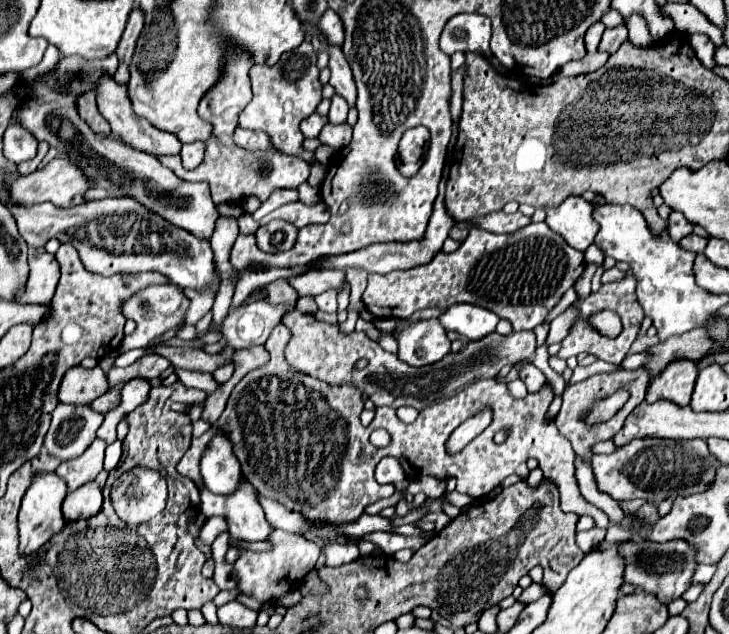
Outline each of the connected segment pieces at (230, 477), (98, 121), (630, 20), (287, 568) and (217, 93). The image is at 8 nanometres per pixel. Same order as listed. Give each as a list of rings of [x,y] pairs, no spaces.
[[[218,433],[200,463],[200,471],[202,477],[208,485],[208,489],[216,495],[232,495],[240,481],[242,481],[242,473],[240,473],[240,463],[238,459],[232,455],[232,445],[226,443],[224,435]]]
[[[88,93],[84,95],[84,99],[80,99],[80,117],[98,133],[102,135],[110,135],[110,125],[108,121],[100,115],[98,105],[96,105],[96,93]]]
[[[633,14],[626,18],[625,25],[628,28],[628,38],[634,45],[648,47],[653,43],[647,22],[641,15]]]
[[[276,529],[270,535],[270,541],[274,543],[274,549],[268,553],[252,553],[244,551],[240,559],[234,563],[234,575],[238,579],[238,589],[250,597],[256,597],[260,601],[272,601],[286,591],[298,587],[306,573],[316,565],[316,559],[320,555],[320,547],[302,539],[300,535],[288,535],[286,531]]]
[[[232,51],[224,69],[224,75],[220,79],[220,83],[208,91],[208,95],[204,95],[204,99],[200,101],[198,107],[198,115],[202,119],[206,119],[208,123],[212,123],[212,135],[222,137],[222,135],[232,135],[234,129],[238,127],[238,113],[250,103],[252,99],[252,89],[250,89],[250,79],[248,79],[248,71],[252,67],[252,59],[242,53],[242,51]]]

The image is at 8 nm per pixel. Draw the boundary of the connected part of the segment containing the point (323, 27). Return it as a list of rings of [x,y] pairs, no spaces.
[[[328,9],[324,15],[322,15],[322,19],[320,19],[320,23],[318,23],[318,31],[326,37],[326,41],[330,43],[330,45],[342,45],[342,41],[344,41],[344,27],[342,27],[342,21],[340,21],[340,17],[332,11],[332,9]]]

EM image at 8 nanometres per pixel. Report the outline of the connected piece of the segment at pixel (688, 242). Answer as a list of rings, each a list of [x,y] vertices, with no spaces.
[[[690,235],[690,237],[684,237],[678,245],[684,249],[684,251],[692,251],[692,253],[702,253],[704,247],[706,247],[706,239],[704,237],[696,237],[696,235]]]

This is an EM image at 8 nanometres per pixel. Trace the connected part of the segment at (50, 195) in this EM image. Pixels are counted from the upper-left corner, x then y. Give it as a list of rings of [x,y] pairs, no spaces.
[[[58,157],[50,161],[44,169],[38,169],[36,173],[28,177],[18,177],[10,185],[10,195],[12,195],[12,201],[20,205],[36,205],[36,203],[44,203],[50,199],[50,203],[56,207],[76,207],[76,205],[86,203],[84,195],[88,189],[92,189],[92,181],[82,173],[82,169],[74,165],[70,159]]]

